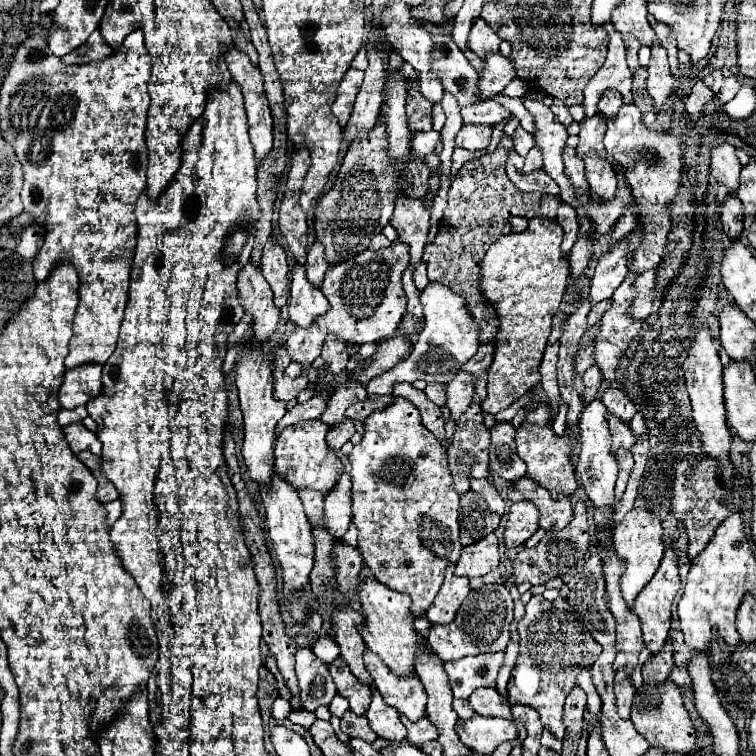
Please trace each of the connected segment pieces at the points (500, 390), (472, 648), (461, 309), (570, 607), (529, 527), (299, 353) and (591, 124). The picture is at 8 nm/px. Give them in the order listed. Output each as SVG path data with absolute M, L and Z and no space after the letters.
M537 214L529 220L525 232L499 238L485 254L481 264L481 292L499 314L495 358L489 368L487 398L481 406L485 414L497 414L509 408L541 380L539 364L569 278L569 260L561 252L561 240L563 228L557 220Z
M489 584L481 590L471 590L463 600L455 620L447 626L433 624L427 636L429 648L443 660L459 660L483 652L501 652L509 642L509 624L513 622L513 598L503 584Z
M433 282L421 292L421 304L425 310L425 326L417 342L413 344L411 354L407 356L407 360L401 360L401 364L397 364L389 372L369 380L365 384L367 394L391 394L393 392L391 386L401 380L403 382L425 380L425 382L447 384L449 380L455 378L455 374L463 368L463 364L475 356L479 348L479 326L459 294L451 292L443 284Z
M531 596L525 606L525 616L517 624L519 632L519 658L511 672L511 680L507 686L509 700L531 706L539 712L543 726L551 728L551 732L563 740L563 702L567 692L575 686L575 676L579 664L591 664L601 654L601 646L591 638L585 630L577 604L569 598L555 598L553 602L543 596Z
M515 502L509 508L509 516L507 516L507 526L505 526L505 546L507 548L517 548L521 544L525 544L527 538L531 538L539 524L539 514L537 508L529 502Z
M317 324L307 328L295 328L287 338L287 350L291 354L291 360L299 362L303 368L309 368L311 362L321 354L325 336L327 332Z
M591 116L581 120L581 132L579 132L579 146L577 154L585 156L589 150L595 150L601 158L607 156L605 146L603 146L603 136L607 130L607 122L601 116Z

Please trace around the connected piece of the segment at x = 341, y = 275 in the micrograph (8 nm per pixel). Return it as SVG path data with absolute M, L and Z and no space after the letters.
M395 240L387 248L365 250L351 260L329 266L321 284L321 290L329 300L329 310L323 316L317 316L315 322L325 326L327 332L353 344L367 344L393 334L407 310L407 296L401 286L401 276L409 264L409 246Z

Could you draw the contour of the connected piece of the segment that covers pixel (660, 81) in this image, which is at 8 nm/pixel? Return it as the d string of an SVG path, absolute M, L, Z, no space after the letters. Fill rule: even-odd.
M653 42L651 46L651 60L647 64L647 70L649 70L649 78L647 78L649 96L655 100L655 108L661 108L673 90L675 78L669 70L667 50L659 42Z

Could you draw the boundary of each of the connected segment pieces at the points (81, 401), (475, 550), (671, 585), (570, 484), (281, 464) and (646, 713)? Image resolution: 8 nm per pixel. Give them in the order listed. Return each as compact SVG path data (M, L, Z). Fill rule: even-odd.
M85 364L67 370L59 390L61 408L85 406L101 392L101 364Z
M489 534L481 538L477 544L469 544L463 548L461 558L455 566L455 574L475 578L475 576L485 576L497 566L499 566L497 536Z
M673 548L665 550L665 556L661 560L659 570L655 572L655 576L651 578L649 584L645 584L645 588L637 594L637 598L633 600L633 612L639 616L641 626L643 626L643 642L645 646L651 650L651 654L659 652L667 640L669 634L669 626L671 626L671 608L673 608L673 600L677 596L681 588L681 580L679 580L679 566L677 566L677 554Z
M547 404L537 406L525 416L523 424L515 430L515 444L517 444L517 456L527 464L527 476L533 478L539 486L547 488L553 498L571 496L579 488L575 478L575 460L579 456L579 442L569 434L557 436L553 432L551 408Z
M305 420L301 424L293 424L281 432L277 438L277 446L273 450L275 454L275 472L289 480L295 488L313 488L321 494L327 494L339 480L341 474L341 462L337 460L335 452L325 442L325 434L329 432L329 426L321 420Z
M667 678L661 684L653 684L653 686L643 684L641 688L637 688L631 706L631 720L637 732L645 736L645 740L649 740L649 744L663 744L663 748L667 748L669 752L685 752L685 754L689 754L695 748L697 734L693 722L683 706L681 688L671 678Z

